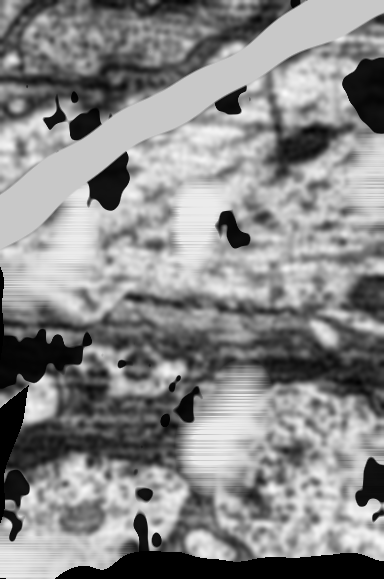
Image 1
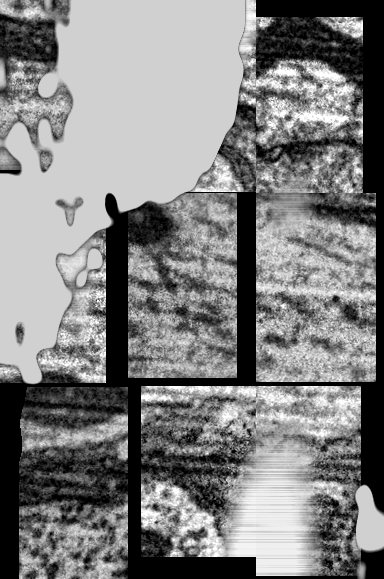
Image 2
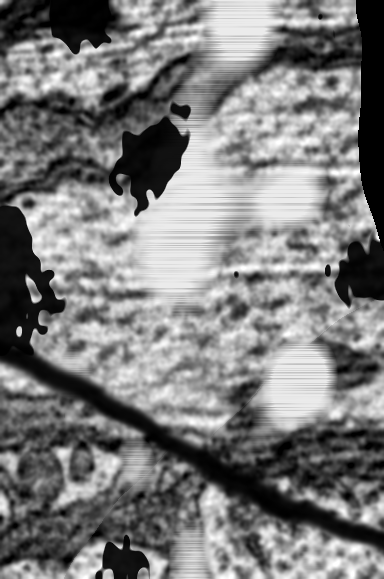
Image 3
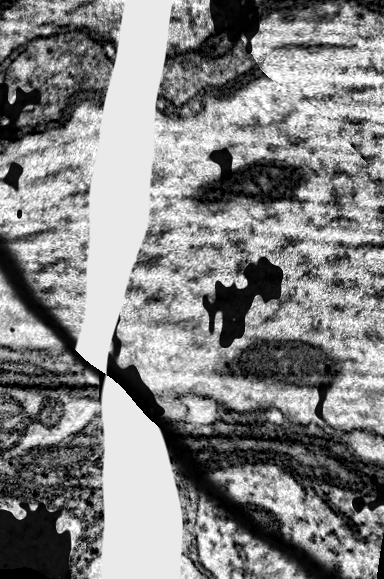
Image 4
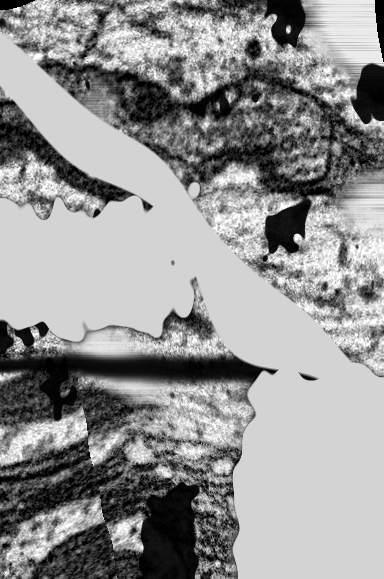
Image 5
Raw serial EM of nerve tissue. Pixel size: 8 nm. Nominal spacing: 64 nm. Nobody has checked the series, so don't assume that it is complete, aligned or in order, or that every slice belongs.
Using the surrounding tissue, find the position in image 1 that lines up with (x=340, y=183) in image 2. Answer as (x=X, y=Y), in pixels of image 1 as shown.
(x=71, y=31)

